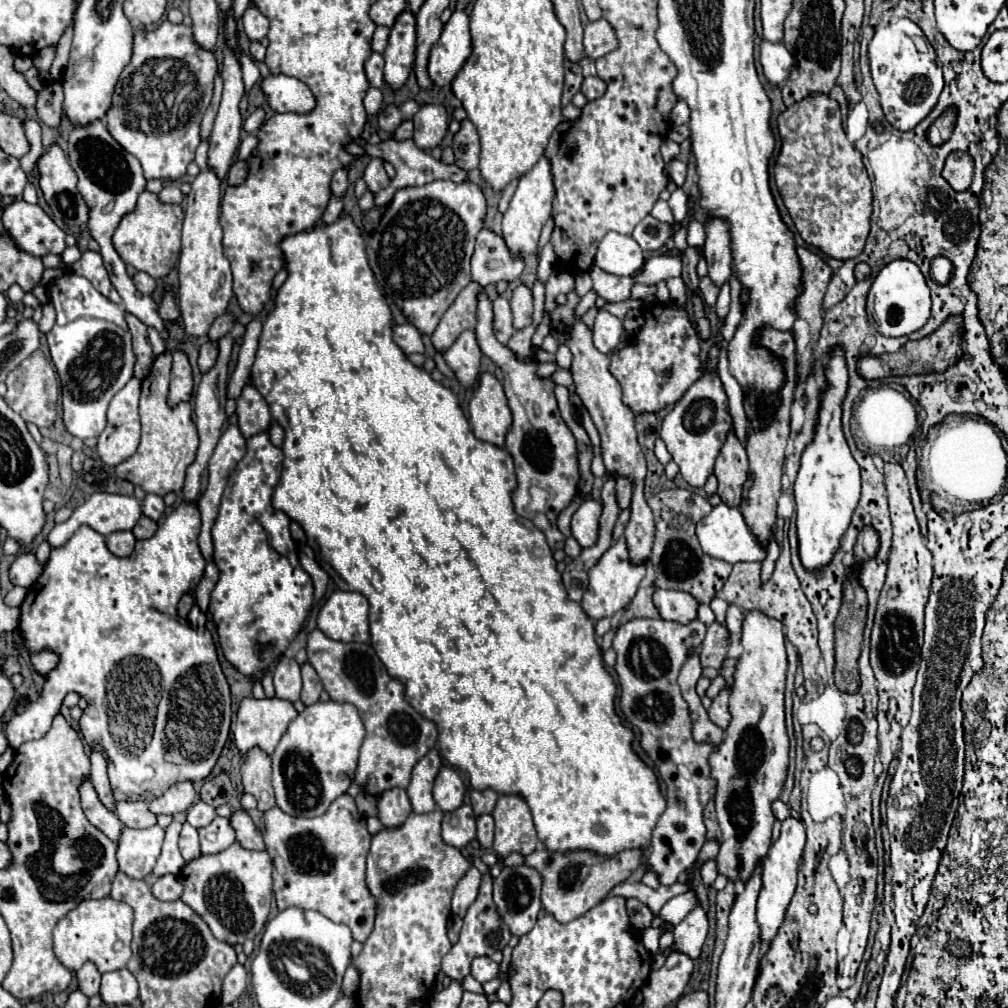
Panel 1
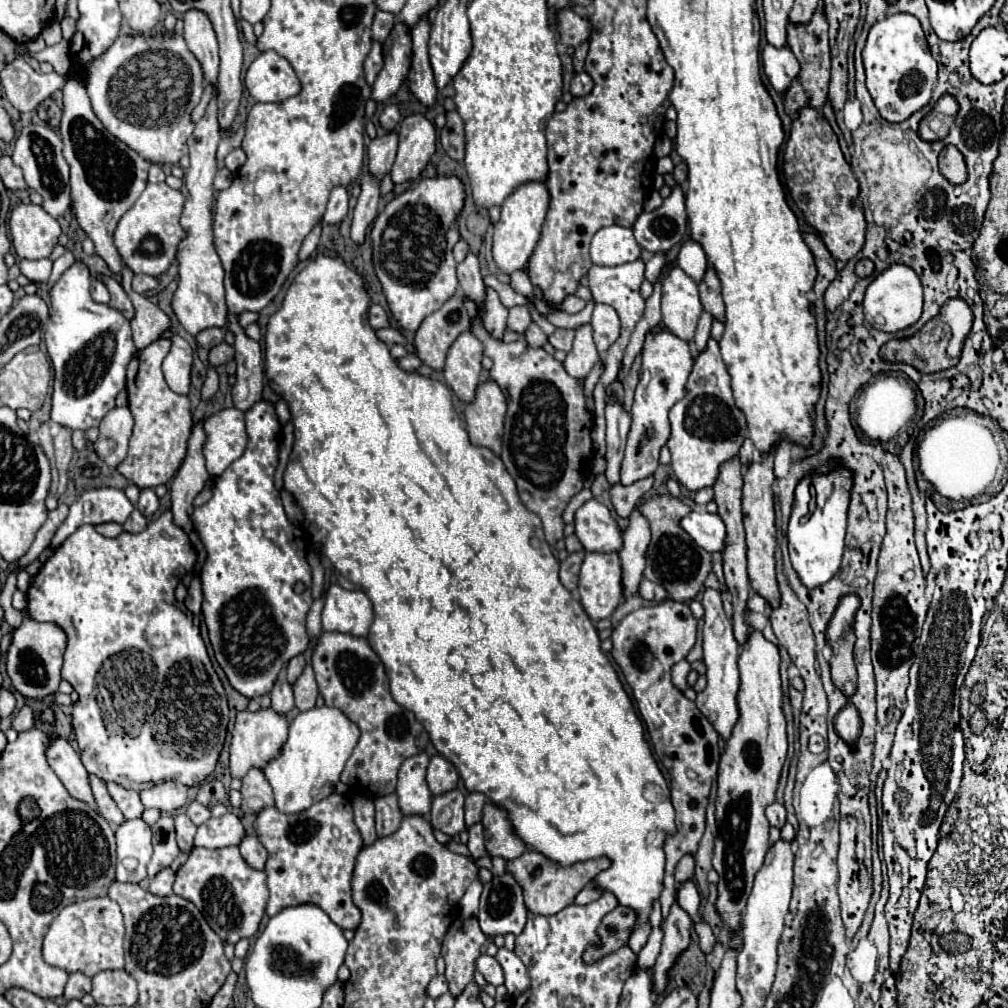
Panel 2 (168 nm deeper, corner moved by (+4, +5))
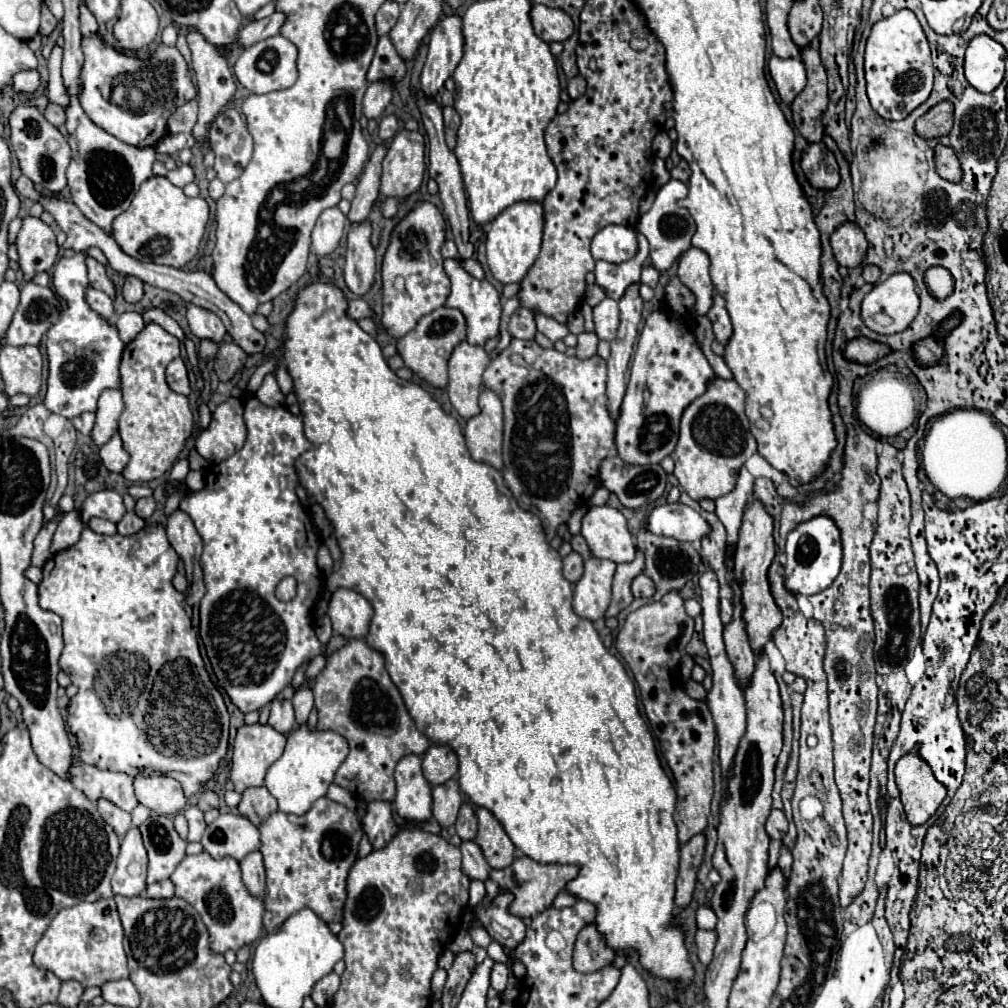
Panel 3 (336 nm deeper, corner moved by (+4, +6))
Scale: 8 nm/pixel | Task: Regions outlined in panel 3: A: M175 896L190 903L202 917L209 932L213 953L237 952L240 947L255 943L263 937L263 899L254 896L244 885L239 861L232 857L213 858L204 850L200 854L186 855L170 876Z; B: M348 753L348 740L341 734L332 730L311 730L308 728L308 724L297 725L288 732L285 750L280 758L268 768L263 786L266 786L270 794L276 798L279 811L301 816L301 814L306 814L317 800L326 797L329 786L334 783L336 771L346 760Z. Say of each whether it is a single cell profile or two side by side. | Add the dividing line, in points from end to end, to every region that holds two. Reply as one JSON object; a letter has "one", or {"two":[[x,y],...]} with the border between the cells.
{"A":"one","B":"one"}

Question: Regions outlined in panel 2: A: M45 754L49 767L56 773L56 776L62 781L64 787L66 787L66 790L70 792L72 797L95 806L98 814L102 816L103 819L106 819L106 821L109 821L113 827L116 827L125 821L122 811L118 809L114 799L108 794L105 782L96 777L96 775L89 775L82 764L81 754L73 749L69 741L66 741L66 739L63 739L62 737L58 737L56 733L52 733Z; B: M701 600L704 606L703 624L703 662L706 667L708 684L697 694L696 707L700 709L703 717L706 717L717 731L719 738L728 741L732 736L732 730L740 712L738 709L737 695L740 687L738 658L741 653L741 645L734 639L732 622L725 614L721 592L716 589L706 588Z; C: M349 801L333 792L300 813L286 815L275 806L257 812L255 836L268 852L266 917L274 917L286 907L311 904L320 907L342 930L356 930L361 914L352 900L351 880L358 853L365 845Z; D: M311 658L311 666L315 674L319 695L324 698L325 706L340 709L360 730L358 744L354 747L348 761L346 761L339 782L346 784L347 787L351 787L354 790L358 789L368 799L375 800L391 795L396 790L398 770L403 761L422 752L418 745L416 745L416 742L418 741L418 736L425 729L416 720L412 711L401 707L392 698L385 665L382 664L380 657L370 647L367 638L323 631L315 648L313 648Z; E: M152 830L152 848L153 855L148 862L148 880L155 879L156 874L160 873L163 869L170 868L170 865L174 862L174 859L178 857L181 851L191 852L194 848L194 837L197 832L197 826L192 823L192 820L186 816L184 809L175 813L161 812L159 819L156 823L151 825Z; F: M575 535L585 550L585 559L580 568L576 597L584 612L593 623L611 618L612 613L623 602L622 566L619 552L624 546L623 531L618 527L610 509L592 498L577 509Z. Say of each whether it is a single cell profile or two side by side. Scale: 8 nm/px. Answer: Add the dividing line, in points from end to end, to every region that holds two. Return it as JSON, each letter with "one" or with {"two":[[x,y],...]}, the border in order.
{"A":{"two":[[89,775],[88,782],[96,806]]},"B":"one","C":"one","D":"one","E":{"two":[[174,813],[174,836],[177,846],[181,850]]},"F":{"two":[[585,552],[613,551],[618,554]]}}

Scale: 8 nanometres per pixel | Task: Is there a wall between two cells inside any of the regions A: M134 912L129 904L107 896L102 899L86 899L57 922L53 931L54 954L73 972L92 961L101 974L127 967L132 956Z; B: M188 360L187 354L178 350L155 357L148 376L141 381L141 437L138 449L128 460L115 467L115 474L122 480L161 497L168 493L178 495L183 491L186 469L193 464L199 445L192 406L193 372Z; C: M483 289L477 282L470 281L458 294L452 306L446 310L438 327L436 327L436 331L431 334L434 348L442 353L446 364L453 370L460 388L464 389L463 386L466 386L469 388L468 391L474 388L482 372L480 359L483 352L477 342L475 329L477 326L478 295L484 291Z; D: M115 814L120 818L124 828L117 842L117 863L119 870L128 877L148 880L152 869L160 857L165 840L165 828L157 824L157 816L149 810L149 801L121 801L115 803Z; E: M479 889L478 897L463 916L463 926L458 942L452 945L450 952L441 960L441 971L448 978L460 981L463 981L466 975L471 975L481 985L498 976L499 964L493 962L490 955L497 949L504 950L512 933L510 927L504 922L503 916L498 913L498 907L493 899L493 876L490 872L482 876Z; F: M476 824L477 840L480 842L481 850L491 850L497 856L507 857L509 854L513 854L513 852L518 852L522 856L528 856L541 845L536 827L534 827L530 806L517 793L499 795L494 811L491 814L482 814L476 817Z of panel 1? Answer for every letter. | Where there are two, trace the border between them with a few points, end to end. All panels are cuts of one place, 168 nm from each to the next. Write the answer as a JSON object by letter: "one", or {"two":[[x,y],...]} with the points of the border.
{"A":"one","B":{"two":[[171,354],[172,364],[166,402],[172,408],[183,401],[191,402]]},"C":{"two":[[474,330],[465,329],[443,353]]},"D":{"two":[[156,824],[142,828],[124,827]]},"E":{"two":[[489,957],[487,955],[477,955],[470,963],[471,974]]},"F":{"two":[[491,814],[494,822],[494,834],[490,849]]}}

